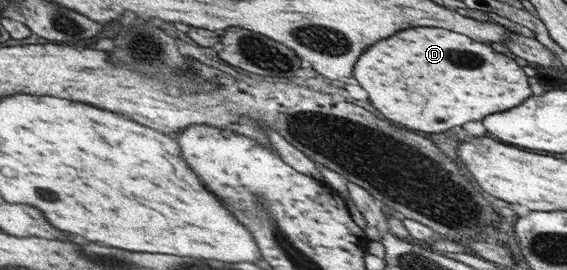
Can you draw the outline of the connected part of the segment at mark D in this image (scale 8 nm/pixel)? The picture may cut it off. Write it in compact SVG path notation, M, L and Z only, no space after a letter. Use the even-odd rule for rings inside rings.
M414 27L374 43L366 53L360 55L354 67L354 79L358 79L358 83L368 91L372 105L386 119L426 133L442 133L468 121L482 121L486 115L508 111L532 95L526 73L510 57L496 53L484 43L472 41L466 35L438 27Z

